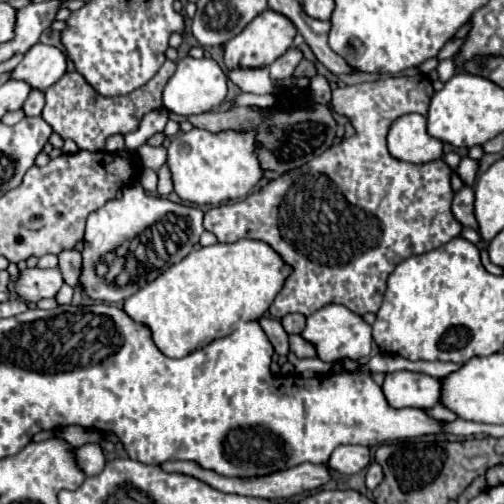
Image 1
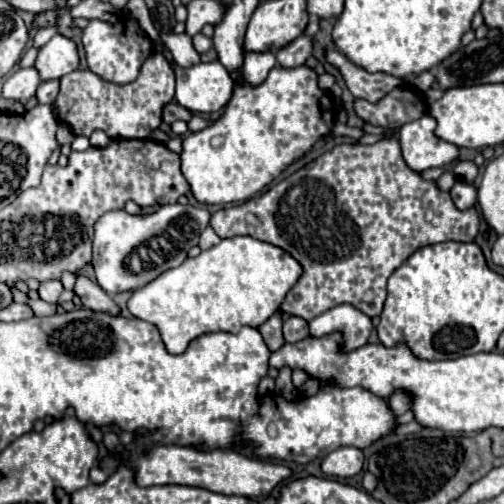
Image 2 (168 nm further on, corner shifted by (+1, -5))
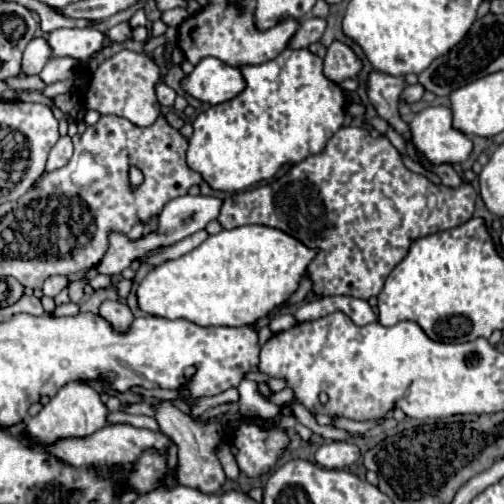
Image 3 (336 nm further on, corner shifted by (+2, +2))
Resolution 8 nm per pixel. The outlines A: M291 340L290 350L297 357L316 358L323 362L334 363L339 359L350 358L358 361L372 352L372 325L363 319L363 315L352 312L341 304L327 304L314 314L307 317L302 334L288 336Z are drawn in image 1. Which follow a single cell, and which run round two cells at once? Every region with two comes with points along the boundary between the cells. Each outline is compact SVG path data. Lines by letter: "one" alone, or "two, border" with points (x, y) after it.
A: two, border (299, 335), (314, 345), (317, 356)

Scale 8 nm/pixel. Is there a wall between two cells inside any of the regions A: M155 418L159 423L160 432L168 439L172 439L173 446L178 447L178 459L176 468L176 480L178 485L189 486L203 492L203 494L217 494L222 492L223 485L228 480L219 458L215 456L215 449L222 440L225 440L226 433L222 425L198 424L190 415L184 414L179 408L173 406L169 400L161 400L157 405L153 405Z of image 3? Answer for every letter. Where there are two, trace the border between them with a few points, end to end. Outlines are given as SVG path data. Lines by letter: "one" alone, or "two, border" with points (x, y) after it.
A: one

